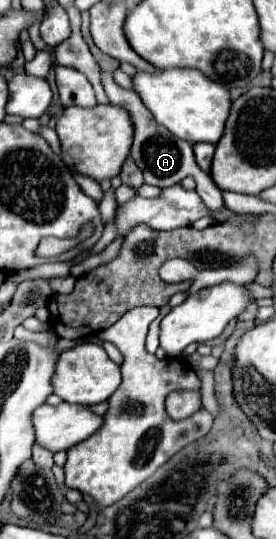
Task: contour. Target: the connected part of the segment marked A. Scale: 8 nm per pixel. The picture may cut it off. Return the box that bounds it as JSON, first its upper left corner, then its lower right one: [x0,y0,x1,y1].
[102,73,224,211]

